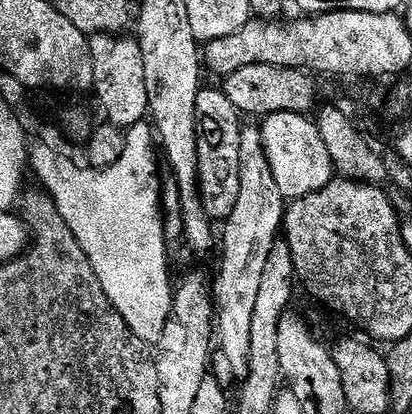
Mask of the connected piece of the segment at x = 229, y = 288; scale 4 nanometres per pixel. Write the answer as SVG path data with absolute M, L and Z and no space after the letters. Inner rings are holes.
M242 126L239 141L239 197L231 217L224 220L225 236L220 236L221 272L215 275L215 335L219 340L219 350L227 355L234 376L244 377L249 373L249 354L251 353L251 317L255 314L255 301L259 294L259 284L263 269L267 266L267 253L271 253L274 243L278 242L279 232L285 221L287 201L275 185L275 175L271 173L271 161L263 149L260 126Z

